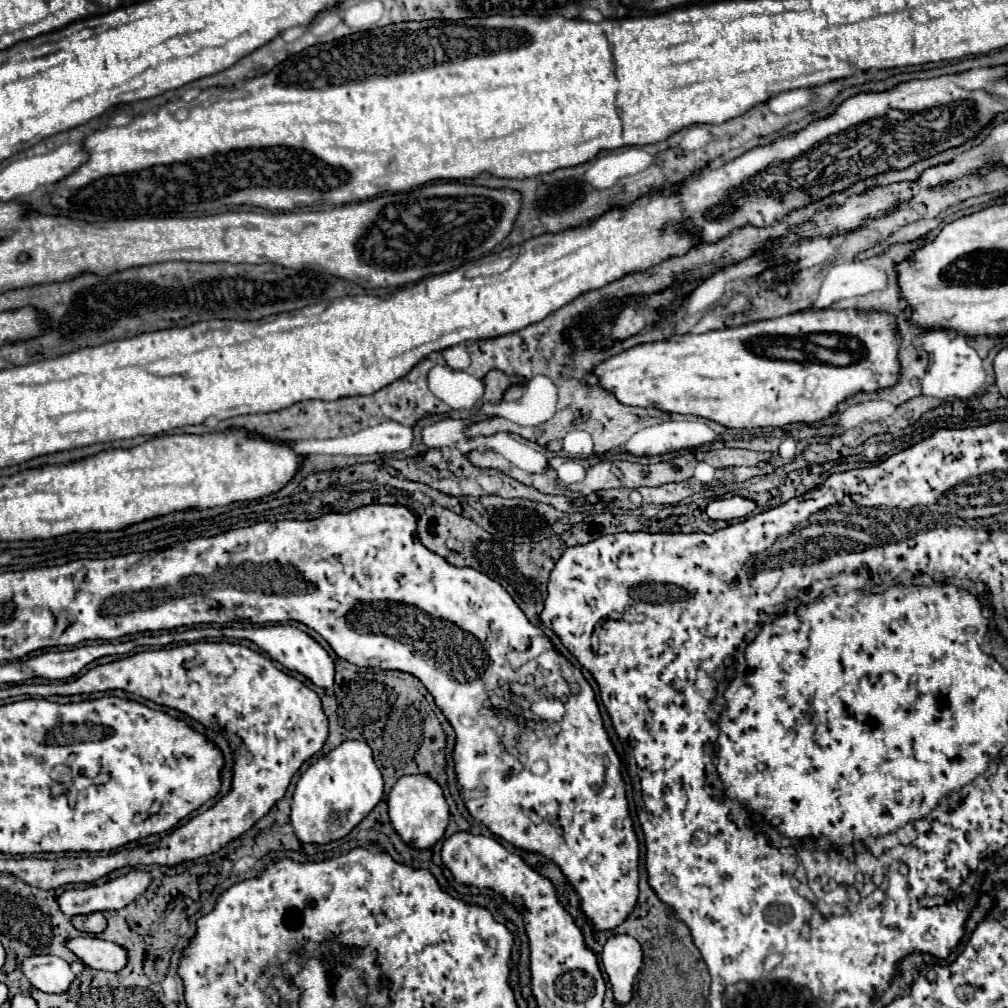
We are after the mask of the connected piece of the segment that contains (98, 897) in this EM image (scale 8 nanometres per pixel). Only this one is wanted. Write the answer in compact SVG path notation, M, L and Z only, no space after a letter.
M130 871L102 885L68 889L58 897L58 905L68 917L86 915L94 911L122 909L138 895L142 895L150 887L150 881L152 877L148 871Z

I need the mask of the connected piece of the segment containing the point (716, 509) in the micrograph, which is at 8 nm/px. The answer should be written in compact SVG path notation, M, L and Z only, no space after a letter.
M730 497L730 499L716 499L708 503L706 515L710 519L720 519L720 521L730 521L730 519L742 519L750 515L756 509L756 503L744 497Z

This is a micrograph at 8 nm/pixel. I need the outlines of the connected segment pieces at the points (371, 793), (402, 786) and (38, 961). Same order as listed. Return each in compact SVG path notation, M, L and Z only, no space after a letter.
M344 741L316 763L296 783L292 797L292 827L302 843L328 843L348 835L382 799L384 779L366 741Z
M404 775L396 781L388 797L388 815L396 833L416 849L432 847L442 839L448 827L448 803L444 799L442 787L430 775Z
M32 955L22 961L26 979L44 993L64 993L74 981L70 965L54 955Z

